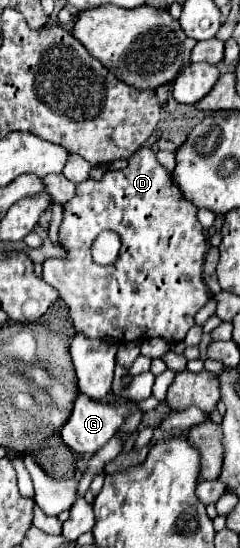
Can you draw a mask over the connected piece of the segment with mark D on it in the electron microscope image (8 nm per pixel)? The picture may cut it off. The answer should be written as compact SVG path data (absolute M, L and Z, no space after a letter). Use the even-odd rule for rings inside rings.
M141 147L137 149L131 157L129 157L129 165L125 169L119 171L109 171L101 181L93 181L93 179L85 179L83 183L77 185L77 193L75 197L63 205L63 223L59 229L59 245L67 251L67 259L59 259L59 257L49 257L43 263L43 281L49 283L51 287L57 289L59 297L67 303L69 307L69 317L73 321L73 327L77 333L85 333L87 337L111 337L115 341L145 341L151 337L163 337L169 343L179 343L185 339L185 333L195 325L195 313L211 299L211 293L207 291L207 285L203 281L203 261L205 261L205 253L207 253L207 239L203 235L203 227L197 221L197 207L187 199L183 199L183 195L179 195L179 187L175 187L175 183L171 183L171 173L157 161L155 153L149 147ZM111 229L115 233L119 233L121 237L121 251L119 257L113 265L97 265L91 259L91 245L95 241L95 237L105 231Z

